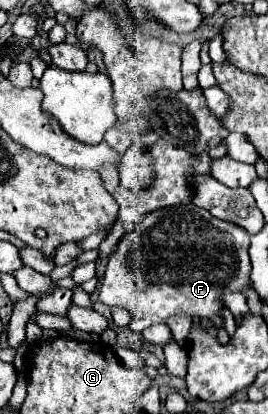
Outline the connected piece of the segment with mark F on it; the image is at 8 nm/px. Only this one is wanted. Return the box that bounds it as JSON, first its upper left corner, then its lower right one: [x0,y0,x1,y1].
[101,204,251,332]

